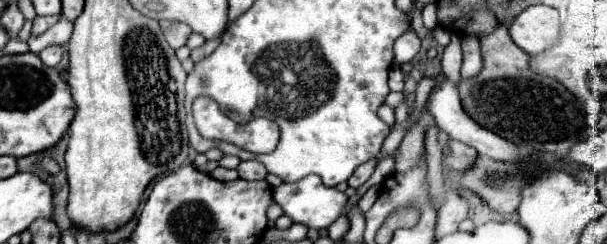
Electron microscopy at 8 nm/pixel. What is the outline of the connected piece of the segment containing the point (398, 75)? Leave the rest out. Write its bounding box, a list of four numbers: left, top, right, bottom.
[390,67,404,91]

